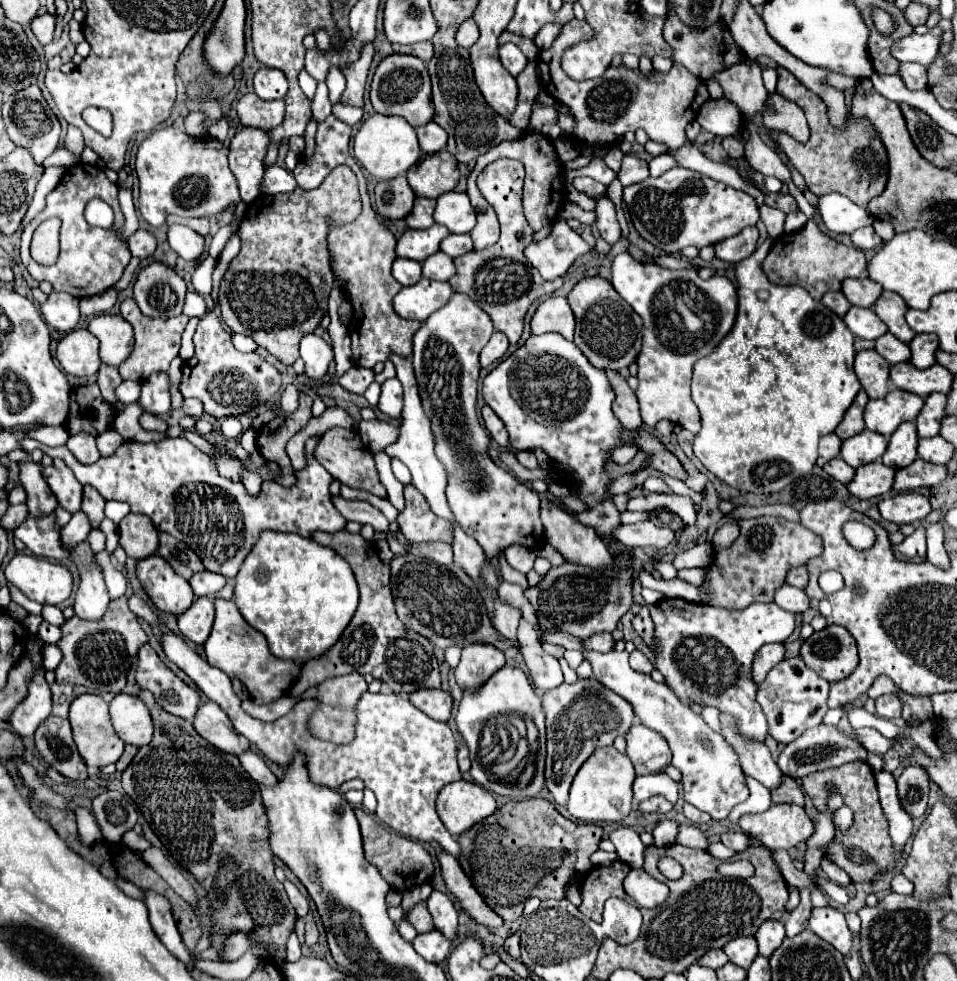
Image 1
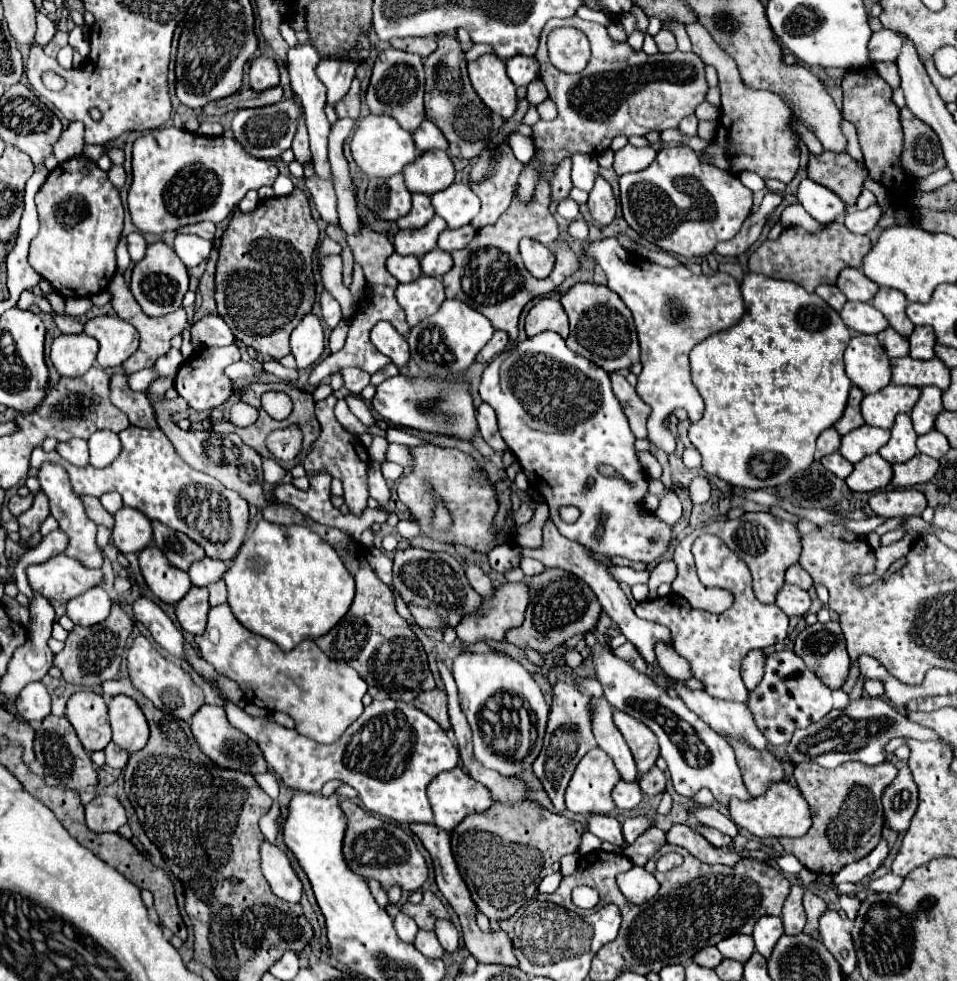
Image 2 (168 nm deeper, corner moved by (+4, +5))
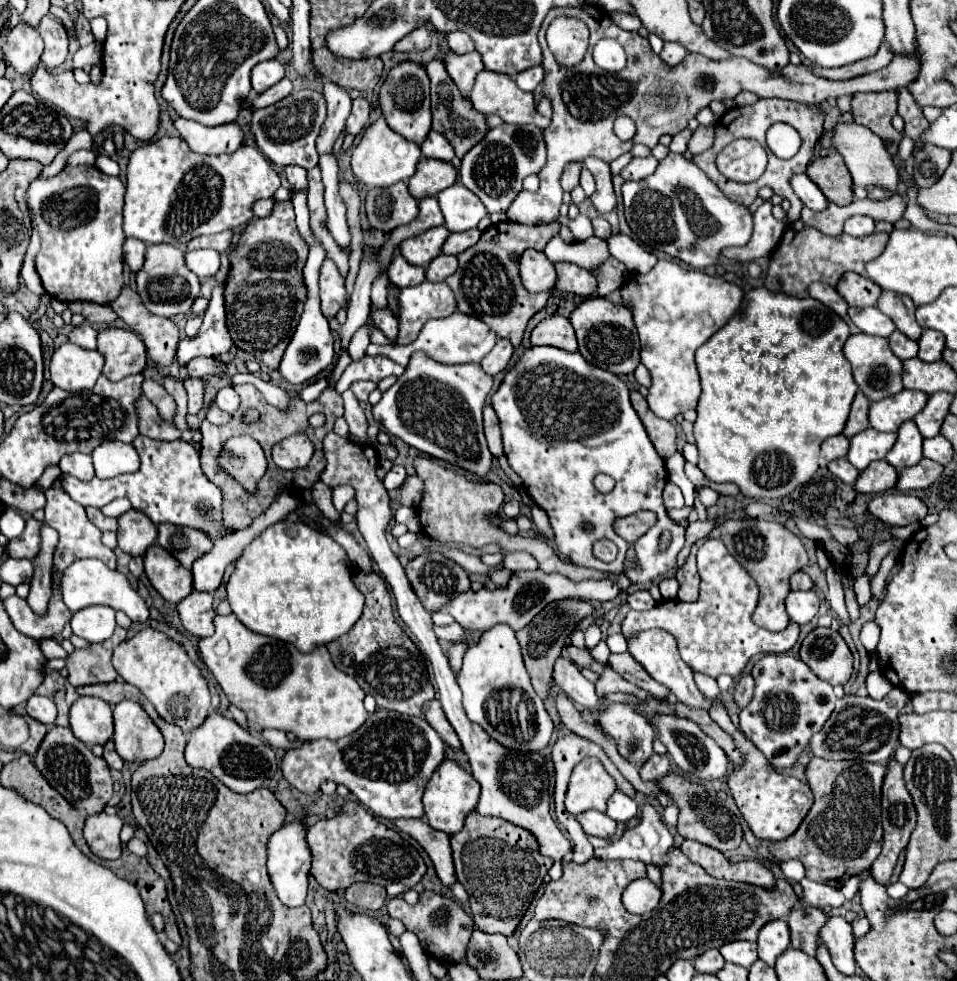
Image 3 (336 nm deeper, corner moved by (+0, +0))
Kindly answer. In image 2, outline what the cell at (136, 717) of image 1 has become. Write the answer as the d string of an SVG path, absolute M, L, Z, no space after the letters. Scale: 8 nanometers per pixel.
M115 695L109 703L113 743L127 753L141 751L149 739L149 725L139 705L127 695Z

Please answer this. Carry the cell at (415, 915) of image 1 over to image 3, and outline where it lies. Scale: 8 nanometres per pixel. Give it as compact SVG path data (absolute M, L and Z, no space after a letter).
M425 890L421 892L417 906L409 906L401 896L391 898L387 904L387 912L391 918L399 918L407 926L407 930L417 934L425 952L433 958L441 962L461 962L465 958L469 936L473 932L473 918L457 902Z

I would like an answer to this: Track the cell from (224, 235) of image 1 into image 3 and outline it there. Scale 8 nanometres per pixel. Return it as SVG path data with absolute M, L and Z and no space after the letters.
M263 198L263 200L257 200L255 204L253 204L253 214L257 216L257 218L261 218L261 216L267 216L269 212L271 212L271 208L273 208L273 198Z

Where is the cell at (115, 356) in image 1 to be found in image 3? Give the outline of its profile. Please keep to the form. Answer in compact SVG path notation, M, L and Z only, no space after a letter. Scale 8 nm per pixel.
M101 328L97 336L97 350L105 356L103 374L109 380L143 372L147 364L145 344L139 334L125 328Z

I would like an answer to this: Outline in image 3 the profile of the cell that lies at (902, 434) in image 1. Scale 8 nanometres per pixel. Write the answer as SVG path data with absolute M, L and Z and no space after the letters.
M907 420L901 424L899 432L897 432L897 442L895 446L887 452L887 462L891 462L891 466L901 472L903 468L909 468L909 466L915 466L919 464L919 460L923 458L921 454L921 444L923 444L923 438L915 426L913 420Z

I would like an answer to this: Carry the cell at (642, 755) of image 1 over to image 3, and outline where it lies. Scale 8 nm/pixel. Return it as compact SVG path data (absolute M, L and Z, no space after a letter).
M607 704L599 716L603 732L613 736L619 754L633 766L641 768L653 756L655 730L627 704Z

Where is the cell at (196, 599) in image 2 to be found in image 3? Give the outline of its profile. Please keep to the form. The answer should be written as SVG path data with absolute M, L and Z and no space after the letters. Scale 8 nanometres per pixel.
M191 592L185 600L177 604L177 610L181 624L189 634L197 638L213 634L215 608L213 608L213 596L209 592Z

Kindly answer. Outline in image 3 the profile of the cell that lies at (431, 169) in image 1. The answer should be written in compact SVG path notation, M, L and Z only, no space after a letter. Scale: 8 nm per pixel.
M421 158L417 164L417 172L409 178L409 192L413 198L421 200L425 196L437 196L441 190L453 186L457 182L457 170L451 162Z

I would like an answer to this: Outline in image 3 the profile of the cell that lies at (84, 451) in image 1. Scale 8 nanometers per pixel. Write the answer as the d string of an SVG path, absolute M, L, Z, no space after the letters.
M79 452L67 454L67 456L61 458L59 468L61 468L61 472L71 474L71 476L75 476L79 480L91 480L95 476L93 460L91 460L89 454L79 454Z

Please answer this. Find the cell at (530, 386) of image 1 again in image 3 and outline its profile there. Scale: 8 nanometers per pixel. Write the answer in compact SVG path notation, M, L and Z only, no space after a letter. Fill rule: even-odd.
M531 346L505 374L501 386L491 396L491 406L501 422L505 456L511 468L523 478L523 484L535 504L547 512L555 534L555 546L561 554L579 566L603 572L625 572L633 584L661 578L675 568L677 554L685 544L685 528L679 528L679 524L667 516L661 500L663 486L667 484L663 458L655 452L639 416L633 412L627 386L615 374L587 364L579 352L567 352L555 346ZM599 472L605 472L615 480L615 488L609 494L601 494L593 486L593 478ZM639 510L655 512L657 524L635 542L635 568L627 568L625 559L629 544L613 532L611 524L615 518L629 516ZM663 530L669 530L673 540L665 552L659 552L659 536ZM599 538L609 538L619 548L619 554L611 564L597 560L591 552L593 542Z

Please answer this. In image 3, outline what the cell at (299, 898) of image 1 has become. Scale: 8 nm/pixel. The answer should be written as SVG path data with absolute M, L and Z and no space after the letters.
M295 820L285 826L281 826L277 832L273 832L267 840L267 870L271 884L279 896L279 900L293 908L293 906L303 906L307 898L307 880L309 880L309 870L311 870L311 850L305 840L305 824Z

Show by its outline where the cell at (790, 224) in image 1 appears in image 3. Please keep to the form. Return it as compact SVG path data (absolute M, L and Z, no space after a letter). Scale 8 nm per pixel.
M763 202L757 212L753 214L753 236L751 240L741 246L741 248L723 248L721 254L729 260L737 260L737 262L751 262L763 256L769 256L775 250L775 244L779 244L785 224L775 220L771 214L773 204L771 202Z

